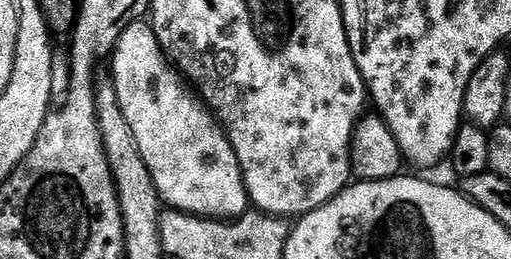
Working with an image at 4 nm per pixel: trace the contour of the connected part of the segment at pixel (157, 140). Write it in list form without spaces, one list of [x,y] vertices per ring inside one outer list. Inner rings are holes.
[[[149,21],[130,22],[112,51],[120,108],[128,116],[136,148],[152,172],[158,196],[175,211],[199,218],[234,220],[248,210],[246,185],[236,152],[209,106],[162,53]]]

